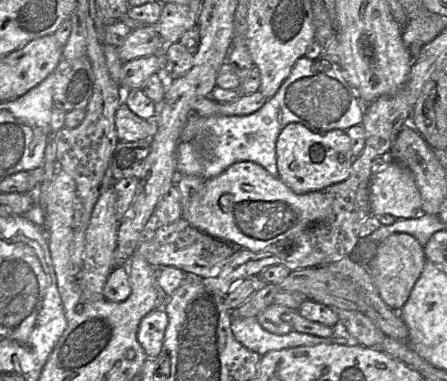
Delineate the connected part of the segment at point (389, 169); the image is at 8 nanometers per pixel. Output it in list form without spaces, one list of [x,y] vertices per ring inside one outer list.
[[[389,161],[388,166],[372,175],[370,182],[371,214],[390,214],[396,219],[409,219],[421,213],[421,198],[412,172]]]

